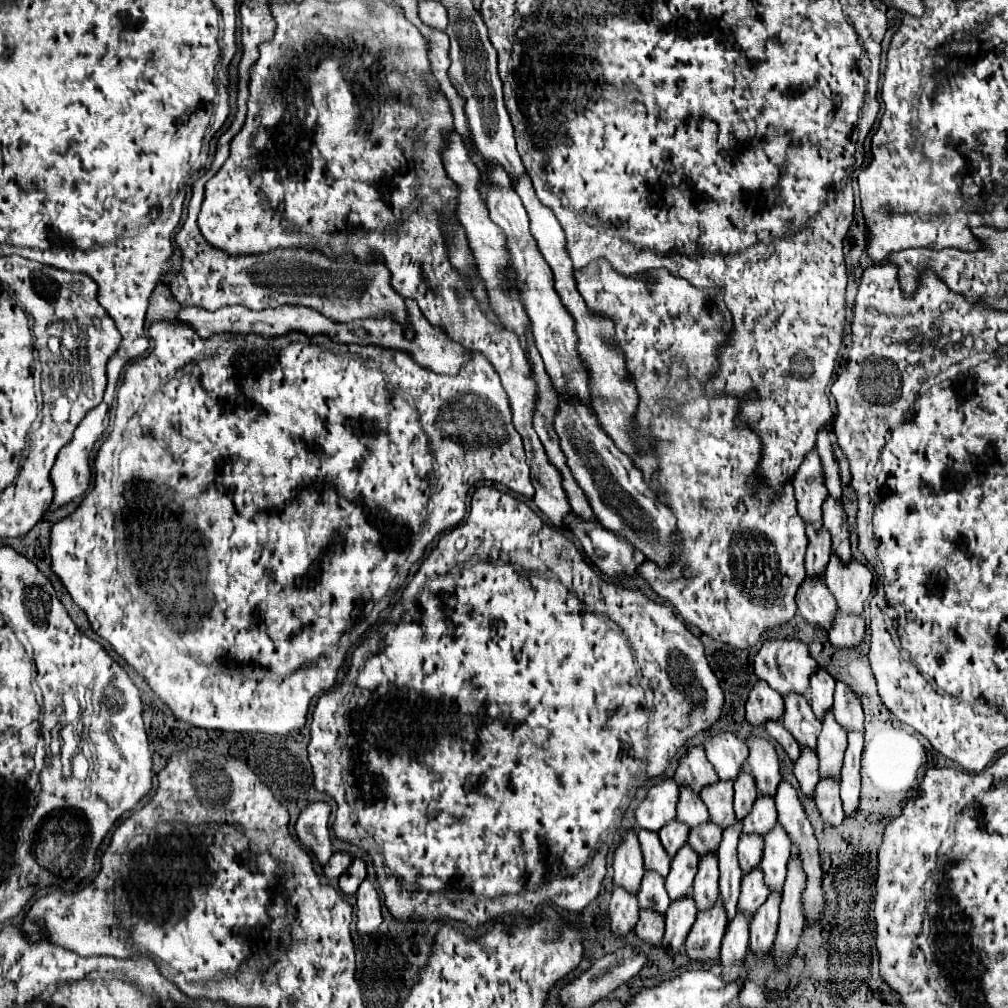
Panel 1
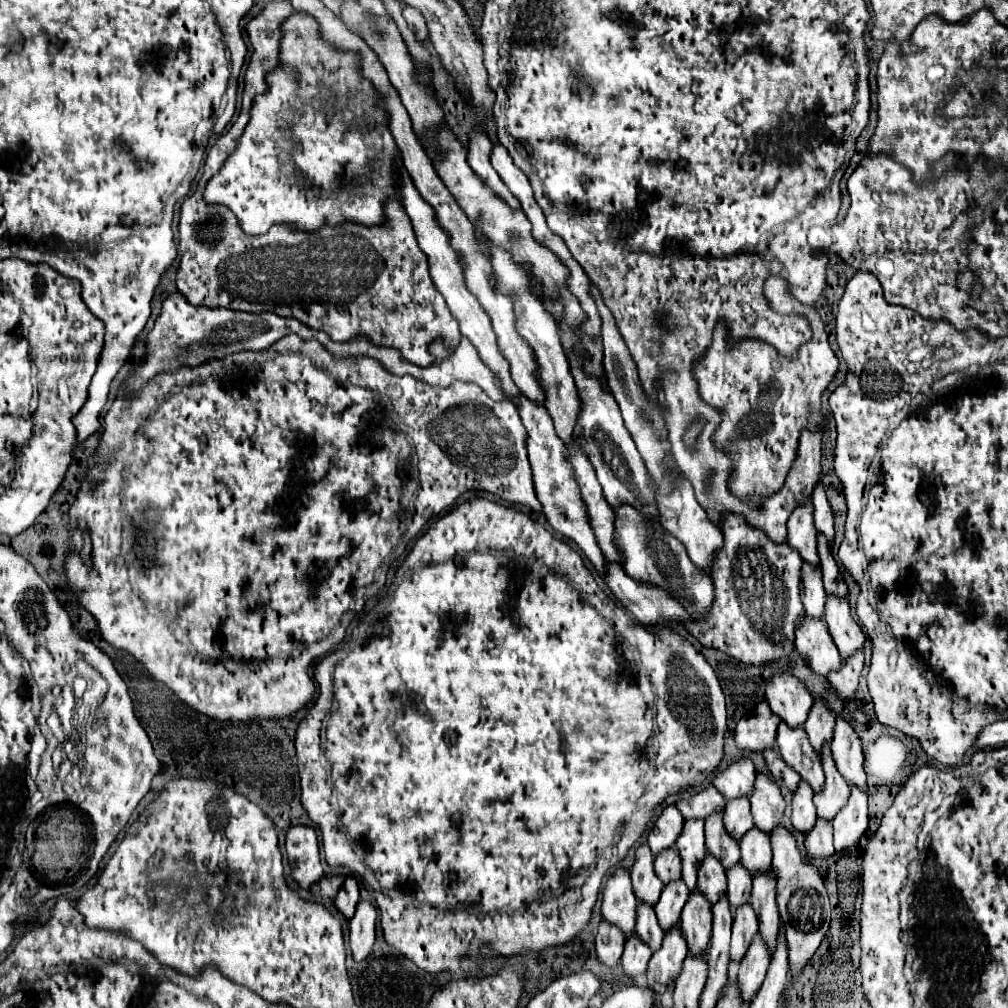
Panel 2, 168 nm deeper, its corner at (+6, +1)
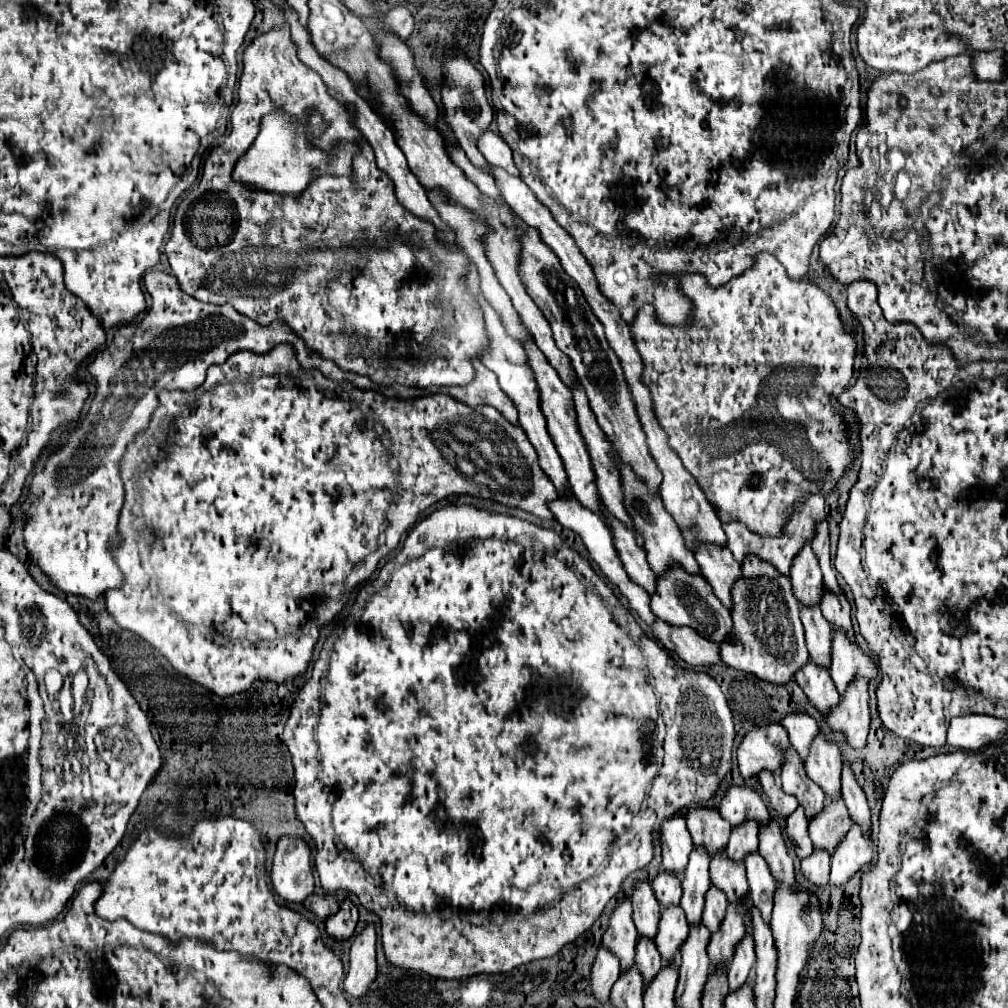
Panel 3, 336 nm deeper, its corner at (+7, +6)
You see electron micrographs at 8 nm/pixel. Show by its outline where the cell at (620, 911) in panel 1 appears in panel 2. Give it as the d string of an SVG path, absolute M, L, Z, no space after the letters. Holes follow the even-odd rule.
M602 919L600 927L598 927L598 935L596 935L598 959L604 965L614 967L620 961L622 949L624 949L624 933L622 933L622 929L614 927L612 923Z

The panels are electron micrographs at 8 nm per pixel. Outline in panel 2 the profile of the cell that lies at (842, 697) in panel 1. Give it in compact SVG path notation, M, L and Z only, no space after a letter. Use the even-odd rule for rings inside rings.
M838 715L836 719L830 747L832 747L836 767L840 769L844 779L848 783L856 783L858 787L866 791L866 773L862 769L864 755L862 755L860 739L858 739L858 733L852 729L852 725L842 715Z

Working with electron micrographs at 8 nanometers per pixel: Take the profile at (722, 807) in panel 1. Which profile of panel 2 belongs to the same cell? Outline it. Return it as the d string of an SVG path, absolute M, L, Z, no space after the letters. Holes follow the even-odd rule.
M714 811L712 815L706 817L706 847L728 869L732 867L732 863L740 859L740 847L738 847L738 841L732 835L728 835L722 817L724 813L720 811Z

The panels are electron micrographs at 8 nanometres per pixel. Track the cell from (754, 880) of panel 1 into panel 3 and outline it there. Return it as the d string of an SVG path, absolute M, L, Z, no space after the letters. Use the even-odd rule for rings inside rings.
M743 938L739 944L739 950L735 950L735 958L731 960L727 982L729 982L729 992L739 990L747 980L749 972L755 964L755 950L753 950L753 938Z

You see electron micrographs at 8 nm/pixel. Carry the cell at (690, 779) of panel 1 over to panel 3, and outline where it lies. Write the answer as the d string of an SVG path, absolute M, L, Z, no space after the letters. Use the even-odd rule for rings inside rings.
M695 808L687 814L685 820L693 838L693 846L703 846L707 856L723 852L727 848L731 824L725 822L717 810Z

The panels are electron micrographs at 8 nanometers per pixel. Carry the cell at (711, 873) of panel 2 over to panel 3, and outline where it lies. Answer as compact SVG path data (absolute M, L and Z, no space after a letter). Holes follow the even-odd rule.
M711 886L711 890L707 892L705 898L705 912L703 912L703 924L707 926L707 930L711 934L715 934L725 918L725 908L727 908L727 898L723 898L723 894L719 894L719 890L715 890L715 886Z

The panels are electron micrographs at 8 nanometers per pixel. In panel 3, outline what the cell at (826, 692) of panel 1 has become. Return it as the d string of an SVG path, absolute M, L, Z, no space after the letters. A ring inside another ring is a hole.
M819 734L815 738L815 746L811 746L811 758L807 758L805 762L805 774L823 788L823 792L829 796L829 798L839 798L841 794L841 754L839 754L839 748L835 744L829 744L823 734Z

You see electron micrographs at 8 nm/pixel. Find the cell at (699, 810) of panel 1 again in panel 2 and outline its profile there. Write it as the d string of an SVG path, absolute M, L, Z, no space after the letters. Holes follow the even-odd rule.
M686 819L684 829L676 839L676 847L682 857L682 879L692 891L696 885L696 867L700 865L700 859L704 859L704 821L700 819Z

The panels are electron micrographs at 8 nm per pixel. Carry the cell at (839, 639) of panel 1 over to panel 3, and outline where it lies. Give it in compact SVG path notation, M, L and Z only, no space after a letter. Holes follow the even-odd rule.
M857 678L851 688L847 688L839 706L827 716L827 724L833 732L841 732L851 748L861 750L867 744L871 718L867 682L863 682L863 678Z

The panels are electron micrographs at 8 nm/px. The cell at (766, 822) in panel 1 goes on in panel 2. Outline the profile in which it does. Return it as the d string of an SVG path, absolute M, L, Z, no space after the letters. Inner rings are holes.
M758 827L746 831L744 837L740 839L740 851L742 851L742 863L752 873L770 867L772 845L770 845L770 835L766 831L760 831Z

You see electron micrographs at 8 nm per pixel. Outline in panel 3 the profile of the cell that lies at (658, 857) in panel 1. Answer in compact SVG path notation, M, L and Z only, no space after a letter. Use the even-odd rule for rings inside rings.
M637 882L631 902L633 902L633 922L637 926L639 938L653 940L659 932L661 906L659 902L655 902L655 892L651 890L651 884Z

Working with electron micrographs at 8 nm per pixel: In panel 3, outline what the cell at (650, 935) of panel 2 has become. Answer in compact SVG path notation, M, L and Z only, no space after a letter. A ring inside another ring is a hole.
M641 942L637 944L637 956L635 956L635 964L637 970L643 978L643 988L657 976L657 972L661 970L661 958L659 952L655 950L655 942Z

